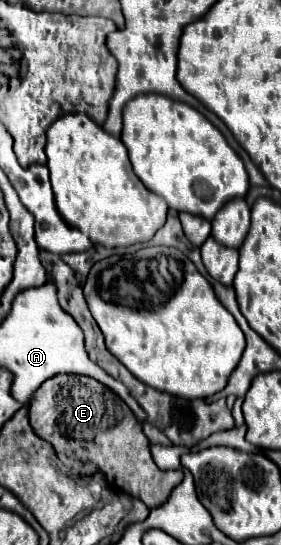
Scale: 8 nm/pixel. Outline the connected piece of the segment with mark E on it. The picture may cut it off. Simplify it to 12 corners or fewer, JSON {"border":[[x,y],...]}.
{"border":[[56,375],[28,419],[58,459],[162,505],[160,471],[128,405],[90,377]]}

